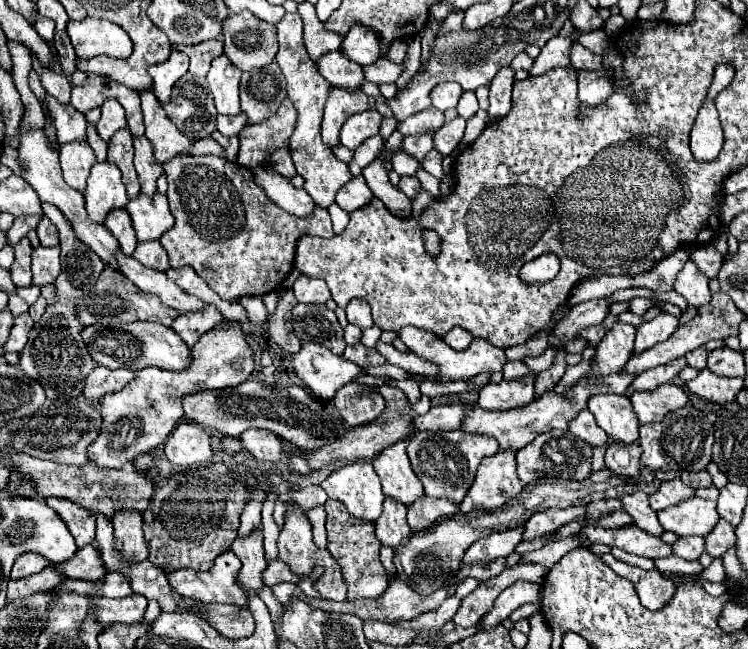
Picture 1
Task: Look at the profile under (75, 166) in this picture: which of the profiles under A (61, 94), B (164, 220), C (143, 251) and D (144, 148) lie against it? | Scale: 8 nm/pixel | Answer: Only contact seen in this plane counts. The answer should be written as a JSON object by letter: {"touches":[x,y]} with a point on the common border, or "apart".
{"A":"apart","B":"apart","C":"apart","D":"apart"}

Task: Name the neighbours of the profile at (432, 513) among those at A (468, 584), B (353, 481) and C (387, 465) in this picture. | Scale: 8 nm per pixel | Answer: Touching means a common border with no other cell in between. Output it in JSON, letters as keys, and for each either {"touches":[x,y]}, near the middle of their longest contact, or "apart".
{"A":"apart","B":"apart","C":{"touches":[415,499]}}

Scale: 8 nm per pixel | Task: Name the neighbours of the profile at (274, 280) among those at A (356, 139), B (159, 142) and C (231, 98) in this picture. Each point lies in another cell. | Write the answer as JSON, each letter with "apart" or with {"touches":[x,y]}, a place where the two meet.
{"A":"apart","B":{"touches":[174,156]},"C":"apart"}

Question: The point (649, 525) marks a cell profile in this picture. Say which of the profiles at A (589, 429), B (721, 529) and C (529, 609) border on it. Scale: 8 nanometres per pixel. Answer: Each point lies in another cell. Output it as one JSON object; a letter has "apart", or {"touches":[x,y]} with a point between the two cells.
{"A":"apart","B":"apart","C":"apart"}

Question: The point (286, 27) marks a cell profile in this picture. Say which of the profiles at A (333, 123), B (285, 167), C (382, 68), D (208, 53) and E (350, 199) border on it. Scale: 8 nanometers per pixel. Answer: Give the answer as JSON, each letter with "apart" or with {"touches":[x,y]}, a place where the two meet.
{"A":{"touches":[322,120]},"B":{"touches":[292,160]},"C":"apart","D":"apart","E":{"touches":[340,188]}}

